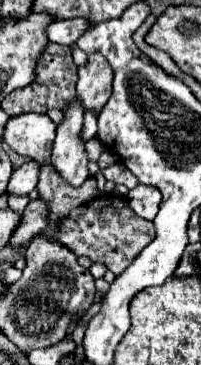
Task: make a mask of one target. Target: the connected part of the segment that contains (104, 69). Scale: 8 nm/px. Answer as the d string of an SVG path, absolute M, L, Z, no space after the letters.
M87 54L87 62L79 66L77 96L81 98L83 108L99 112L107 98L111 96L113 70L101 54Z

